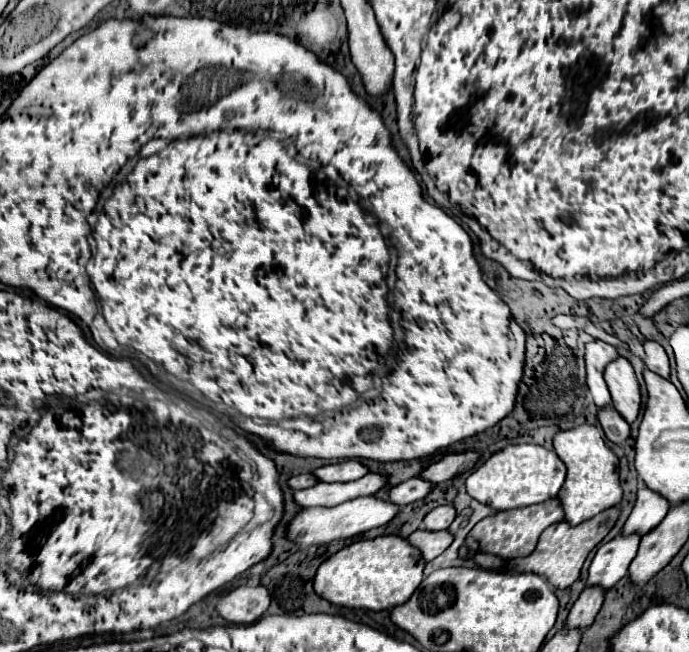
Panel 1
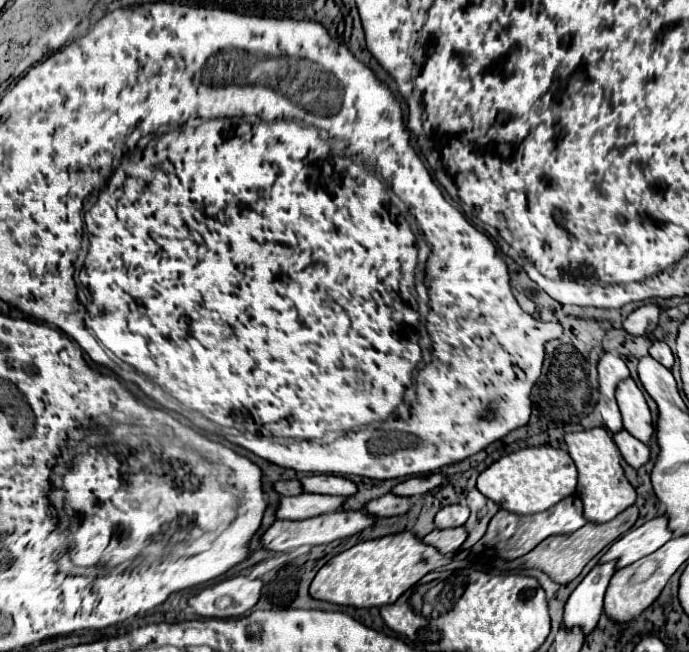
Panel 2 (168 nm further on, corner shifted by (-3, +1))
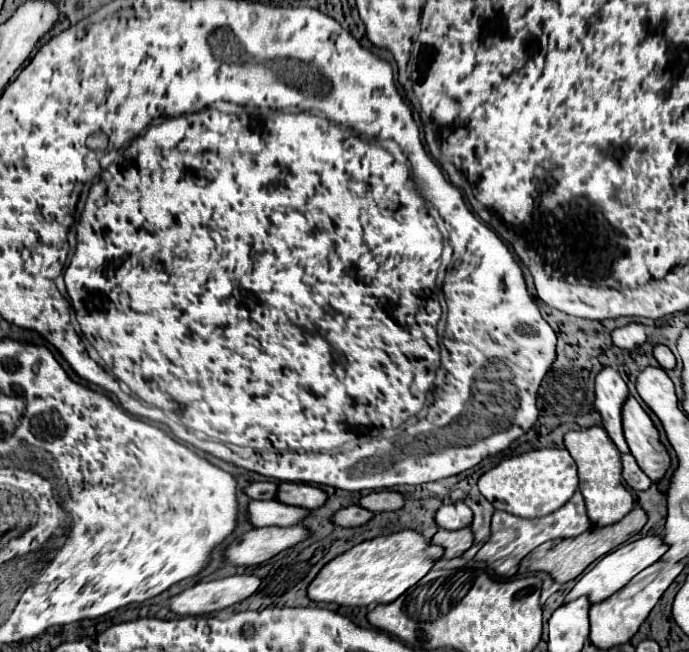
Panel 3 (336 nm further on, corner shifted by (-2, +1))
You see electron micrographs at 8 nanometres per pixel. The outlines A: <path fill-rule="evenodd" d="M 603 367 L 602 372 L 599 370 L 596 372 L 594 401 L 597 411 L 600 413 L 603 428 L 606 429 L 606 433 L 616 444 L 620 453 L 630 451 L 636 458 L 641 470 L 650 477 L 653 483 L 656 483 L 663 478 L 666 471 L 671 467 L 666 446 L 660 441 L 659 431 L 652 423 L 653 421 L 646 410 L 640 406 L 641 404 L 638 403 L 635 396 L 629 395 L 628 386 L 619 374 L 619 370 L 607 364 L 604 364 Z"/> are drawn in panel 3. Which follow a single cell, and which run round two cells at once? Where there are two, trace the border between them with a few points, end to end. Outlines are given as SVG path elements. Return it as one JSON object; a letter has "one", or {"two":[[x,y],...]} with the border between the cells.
{"A":{"two":[[629,395],[623,401],[620,410],[622,432],[629,450]]}}

